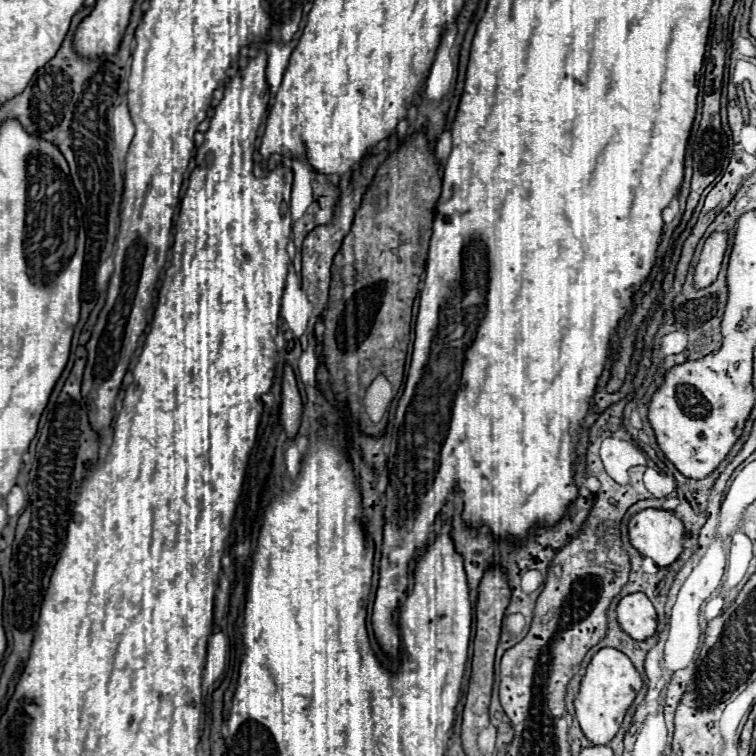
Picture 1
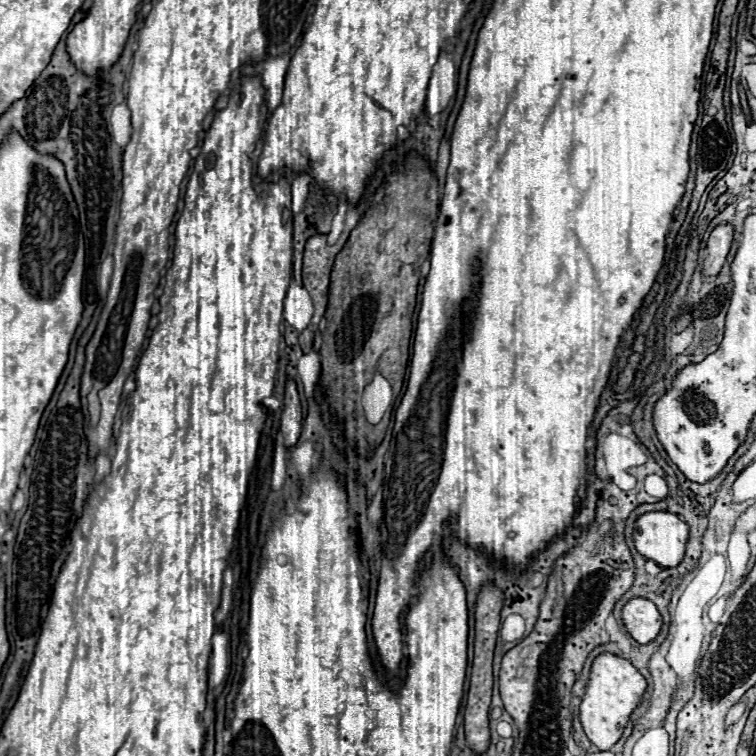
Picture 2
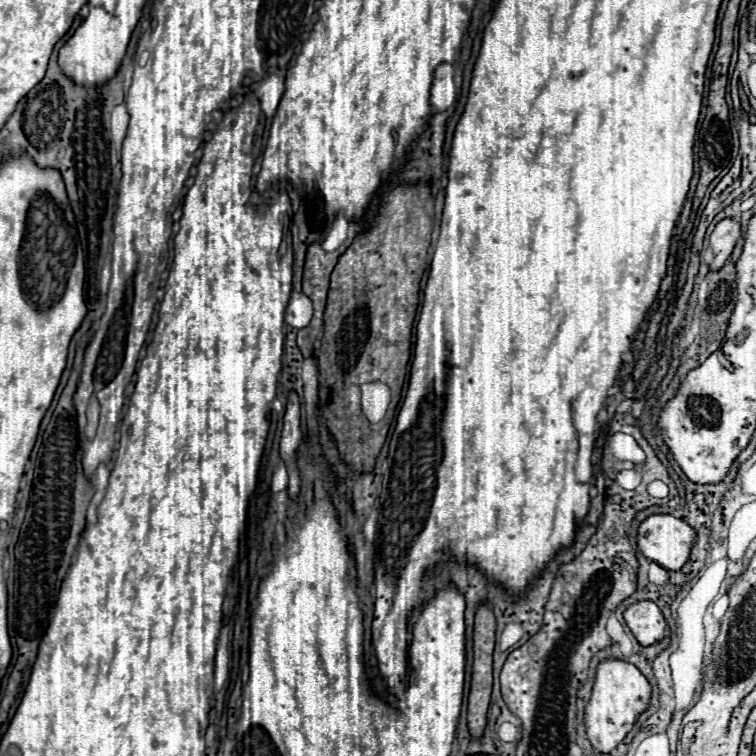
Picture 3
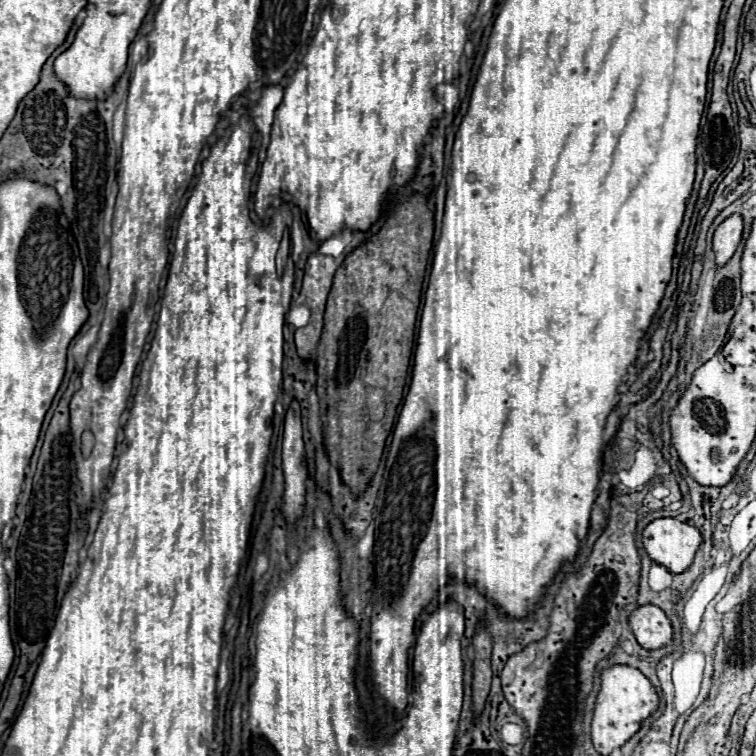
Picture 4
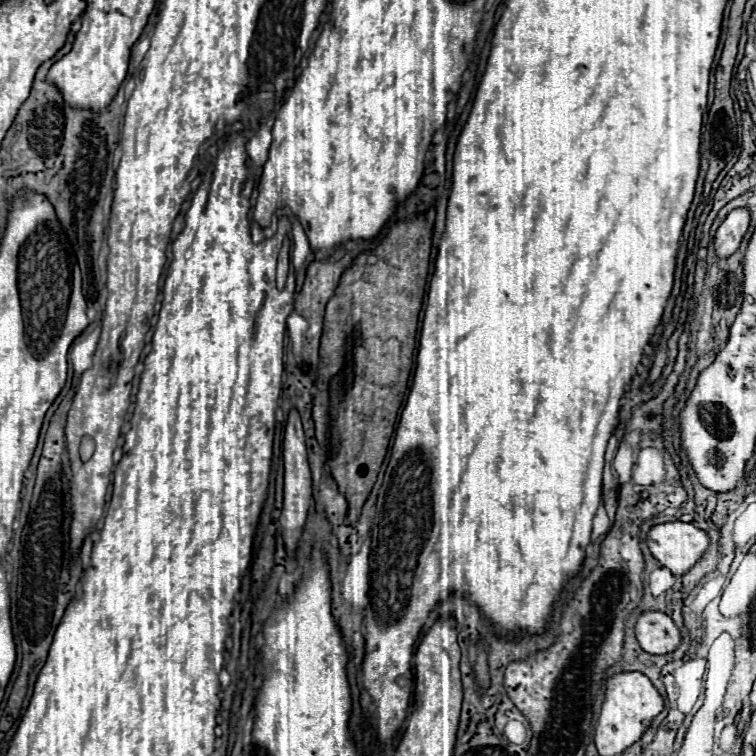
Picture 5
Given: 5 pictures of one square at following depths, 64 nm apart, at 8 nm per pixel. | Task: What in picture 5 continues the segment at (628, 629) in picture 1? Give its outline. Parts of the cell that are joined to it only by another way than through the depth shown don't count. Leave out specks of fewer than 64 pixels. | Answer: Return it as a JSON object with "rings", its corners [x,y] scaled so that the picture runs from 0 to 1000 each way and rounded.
{"rings":[[[852,810],[841,823],[841,844],[857,865],[881,868],[899,852],[899,833],[878,810]]]}

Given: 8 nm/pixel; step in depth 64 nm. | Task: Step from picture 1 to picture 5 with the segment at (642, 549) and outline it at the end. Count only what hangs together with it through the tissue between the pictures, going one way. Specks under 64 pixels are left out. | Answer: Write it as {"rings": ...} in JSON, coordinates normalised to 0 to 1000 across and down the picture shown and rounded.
{"rings":[[[881,690],[881,693],[870,693],[857,704],[857,725],[862,730],[862,735],[881,751],[889,754],[889,759],[902,762],[907,759],[929,735],[931,730],[939,725],[939,712],[931,701],[921,698],[918,693],[907,693],[907,690]]]}

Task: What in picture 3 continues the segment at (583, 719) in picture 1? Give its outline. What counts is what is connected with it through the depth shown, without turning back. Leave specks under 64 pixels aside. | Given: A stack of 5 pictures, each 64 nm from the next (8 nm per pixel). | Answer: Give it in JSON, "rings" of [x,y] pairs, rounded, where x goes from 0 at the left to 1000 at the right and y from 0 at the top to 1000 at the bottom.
{"rings":[[[825,873],[794,876],[788,886],[783,923],[775,934],[775,968],[783,987],[796,997],[810,995],[839,963],[844,947],[857,939],[860,921],[862,921],[862,907],[839,878],[831,878]]]}

